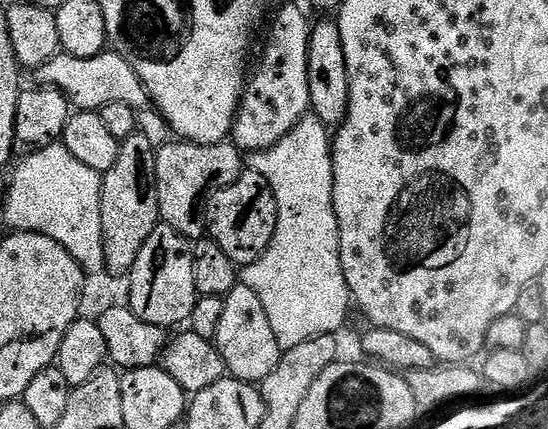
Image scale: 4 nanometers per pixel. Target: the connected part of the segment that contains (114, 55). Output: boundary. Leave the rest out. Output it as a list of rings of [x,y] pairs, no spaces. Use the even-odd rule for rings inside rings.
[[[105,50],[93,58],[73,58],[66,54],[55,56],[37,70],[38,83],[61,90],[76,109],[93,112],[109,106],[109,102],[125,102],[127,106],[142,110],[149,104],[147,85],[133,70],[131,62],[114,50]]]

